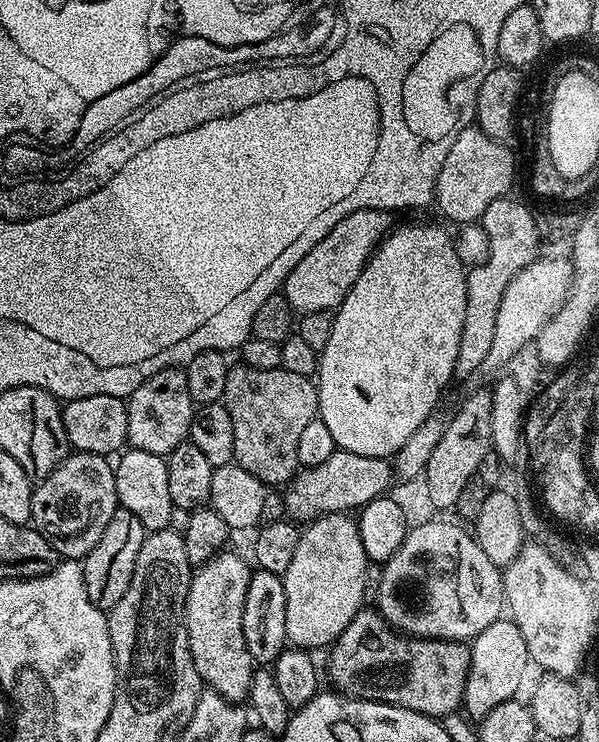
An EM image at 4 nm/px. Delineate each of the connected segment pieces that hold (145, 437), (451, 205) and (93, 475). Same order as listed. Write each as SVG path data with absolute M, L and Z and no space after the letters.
M165 370L152 375L142 386L138 386L126 400L128 406L128 444L150 454L167 457L176 447L188 440L190 422L195 405L189 396L187 374L184 370Z
M469 126L454 138L454 146L450 146L450 154L444 156L442 170L436 174L436 195L434 204L440 207L440 212L448 220L456 224L472 224L483 217L486 206L490 202L501 200L503 196L509 195L513 190L512 179L516 176L516 160L508 149L507 143L490 138L478 126Z
M73 451L33 487L31 527L46 538L49 549L60 558L79 561L87 556L116 512L116 474L108 463L105 457Z

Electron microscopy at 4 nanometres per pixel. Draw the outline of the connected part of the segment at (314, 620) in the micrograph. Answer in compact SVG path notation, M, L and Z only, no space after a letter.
M324 513L302 531L294 559L284 571L286 632L291 645L305 650L327 647L363 607L368 559L355 521L345 513Z

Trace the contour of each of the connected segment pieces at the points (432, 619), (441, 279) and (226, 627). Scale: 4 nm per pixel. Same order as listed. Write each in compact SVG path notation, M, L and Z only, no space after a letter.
M430 518L424 524L409 527L399 550L383 561L381 568L384 569L376 584L375 607L385 621L401 633L411 634L416 638L451 638L456 642L468 642L479 632L486 630L486 626L501 619L503 612L500 611L505 611L506 608L501 569L490 562L486 554L482 554L475 535L471 531L463 532L464 528L459 523L456 524Z
M404 224L400 229L389 231L380 241L376 251L368 260L368 264L358 274L354 286L346 294L346 298L335 309L332 321L334 330L330 330L330 342L326 342L324 351L318 356L318 391L320 394L320 410L318 419L326 422L330 434L334 434L337 449L366 454L367 456L383 456L392 458L400 447L406 445L406 440L422 426L429 416L437 411L436 403L440 395L448 388L448 383L454 380L456 363L458 362L458 346L462 342L462 328L466 322L466 306L468 305L468 273L466 264L460 261L460 252L454 241L448 237L444 228L436 224Z
M221 550L193 571L192 585L184 603L184 625L190 654L201 681L219 693L225 702L247 701L254 661L246 650L242 634L242 610L246 602L246 586L253 569L236 552Z

